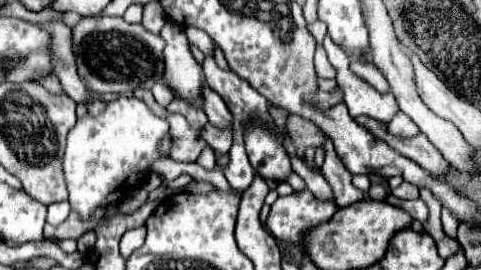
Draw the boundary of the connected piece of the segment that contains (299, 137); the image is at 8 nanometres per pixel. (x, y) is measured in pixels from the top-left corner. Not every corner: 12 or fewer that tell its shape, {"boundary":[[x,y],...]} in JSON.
{"boundary":[[287,116],[287,130],[299,158],[321,147],[326,135],[313,122]]}

